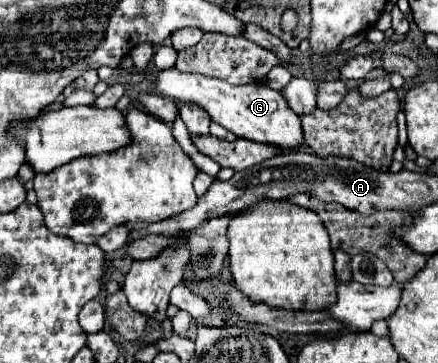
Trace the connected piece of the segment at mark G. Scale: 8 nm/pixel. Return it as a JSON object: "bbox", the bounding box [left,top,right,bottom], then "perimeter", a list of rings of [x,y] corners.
{"bbox":[155,69,303,147],"perimeter":[[[163,69],[159,71],[155,79],[155,93],[169,97],[177,103],[195,103],[201,109],[209,113],[209,117],[225,127],[227,131],[235,133],[237,137],[251,139],[255,143],[269,143],[277,147],[297,147],[303,141],[303,129],[301,119],[293,109],[289,107],[287,99],[281,91],[275,91],[267,85],[241,85],[233,87],[221,79],[207,77],[207,75],[195,75],[195,73],[181,73],[179,69]]]}

